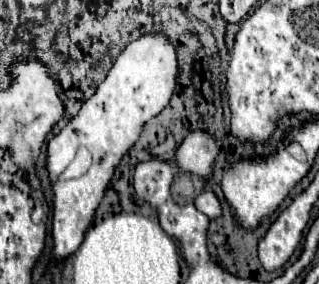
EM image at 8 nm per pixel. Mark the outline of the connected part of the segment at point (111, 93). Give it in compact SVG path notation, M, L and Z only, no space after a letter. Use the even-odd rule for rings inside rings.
M147 33L137 41L129 43L125 51L113 63L105 81L97 87L97 91L83 101L79 113L69 119L69 123L53 135L47 143L47 159L45 167L53 183L53 251L51 265L59 265L63 259L73 255L89 227L93 213L103 199L103 193L113 177L113 171L121 157L131 149L131 145L139 139L141 127L169 103L175 91L177 77L177 53L167 37L159 37L155 33ZM79 147L87 147L93 155L93 163L85 175L79 179L61 181L59 175L73 161Z

